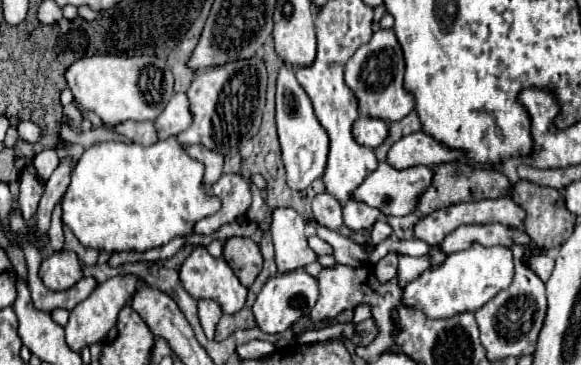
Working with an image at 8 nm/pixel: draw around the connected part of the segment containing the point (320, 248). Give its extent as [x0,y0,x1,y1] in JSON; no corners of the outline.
[308,235,332,255]

